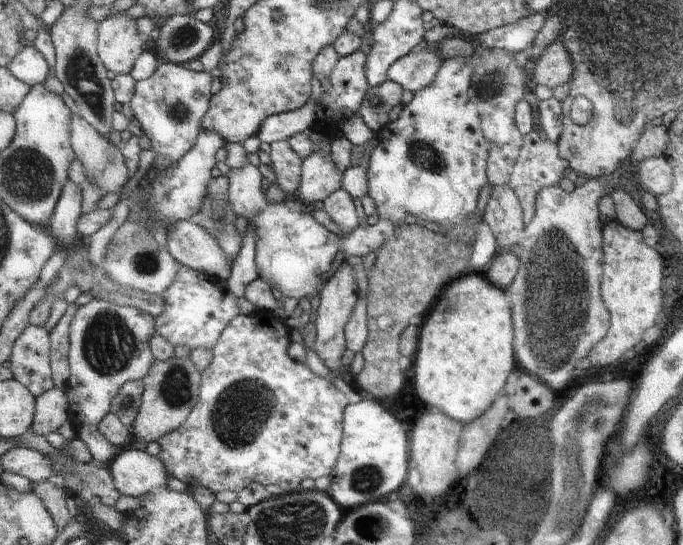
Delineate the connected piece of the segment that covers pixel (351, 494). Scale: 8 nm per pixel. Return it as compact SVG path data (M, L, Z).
M367 398L363 402L351 404L344 411L342 452L328 477L331 480L329 495L345 512L393 498L405 486L407 470L410 470L410 437L401 422L389 410L385 410L378 399Z

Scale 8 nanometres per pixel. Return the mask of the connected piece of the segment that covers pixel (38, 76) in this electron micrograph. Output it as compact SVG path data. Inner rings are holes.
M25 46L11 62L8 70L22 82L30 85L32 88L36 85L42 85L47 77L52 74L53 67L47 64L43 54L30 46Z

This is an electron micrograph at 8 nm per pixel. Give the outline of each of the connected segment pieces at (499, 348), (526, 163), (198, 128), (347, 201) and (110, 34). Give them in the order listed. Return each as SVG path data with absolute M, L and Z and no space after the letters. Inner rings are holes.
M484 272L461 275L451 285L445 286L420 326L418 352L413 360L415 391L420 401L425 406L429 404L428 409L442 411L463 425L480 418L504 393L511 370L519 369L513 352L513 332L509 296L488 282Z
M536 129L525 136L525 147L522 150L521 158L517 160L514 166L515 171L510 176L508 185L513 188L517 197L521 200L521 205L524 209L524 222L529 225L536 214L536 201L539 192L546 187L559 185L563 180L565 170L569 167L567 160L562 160L558 154L558 144L550 139L543 140Z
M162 61L153 76L138 82L130 106L134 118L140 123L145 136L150 141L149 149L155 152L147 174L152 168L152 174L157 179L158 175L169 171L193 150L202 132L203 120L210 110L210 101L214 94L211 92L213 80L215 76L222 78L222 75L223 72L219 67L211 71L193 72L185 64Z
M338 189L324 202L323 211L339 228L339 234L347 236L359 228L359 216L355 208L355 200L345 190Z
M124 12L99 23L98 52L103 64L117 75L129 75L137 58L151 49L151 38L139 32L137 22Z

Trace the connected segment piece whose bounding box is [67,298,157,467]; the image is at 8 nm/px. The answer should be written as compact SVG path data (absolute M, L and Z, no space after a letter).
M96 298L80 308L72 325L69 422L77 428L78 438L87 445L93 461L101 466L109 467L123 448L108 442L100 432L100 423L108 417L113 398L128 381L139 382L149 375L155 358L150 343L156 333L156 320L148 313Z

